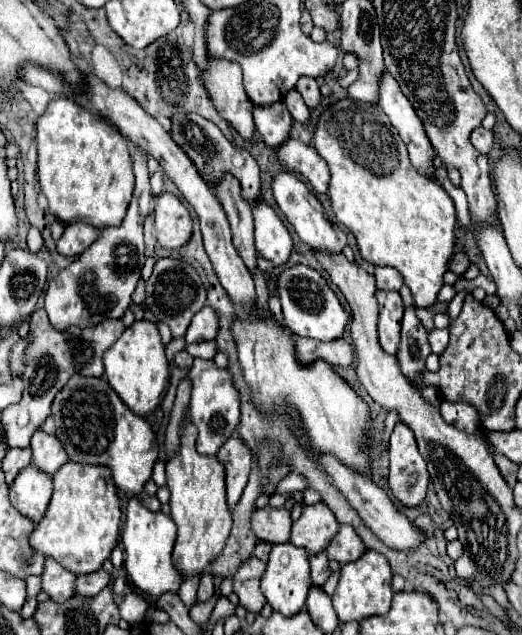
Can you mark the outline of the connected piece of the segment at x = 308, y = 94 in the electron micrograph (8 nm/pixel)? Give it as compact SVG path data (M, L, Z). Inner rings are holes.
M300 76L296 90L302 94L304 102L308 104L308 108L314 108L320 102L320 90L318 90L318 82L310 76Z

